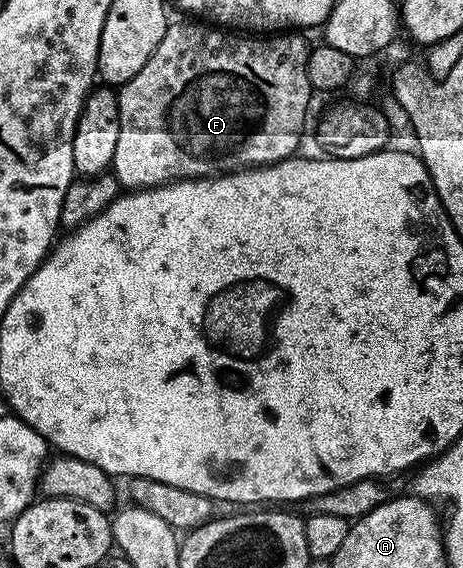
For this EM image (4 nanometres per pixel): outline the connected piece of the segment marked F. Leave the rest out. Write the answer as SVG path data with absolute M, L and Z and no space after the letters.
M195 19L183 20L187 21L179 21L176 25L175 22L168 24L165 39L161 39L161 43L157 43L157 51L149 55L149 63L145 63L145 67L141 67L141 71L137 71L137 75L133 75L133 79L129 79L129 83L118 90L119 130L113 172L124 190L152 189L155 185L168 185L171 181L197 177L218 177L220 173L236 173L238 169L272 165L300 152L299 140L303 137L303 124L307 121L307 108L310 107L313 96L307 74L309 44L303 38L306 36L295 31L287 31L282 35L240 35Z

